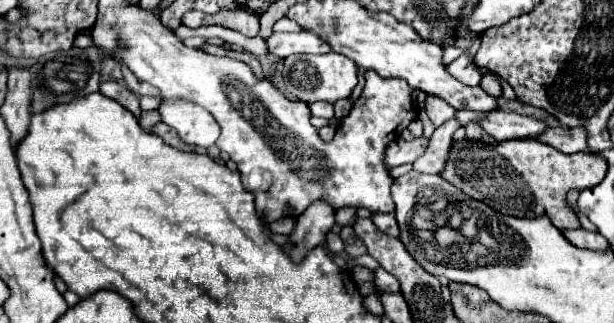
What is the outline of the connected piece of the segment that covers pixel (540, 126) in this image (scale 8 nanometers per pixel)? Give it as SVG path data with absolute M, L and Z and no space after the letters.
M495 110L485 114L485 118L479 120L479 126L499 142L533 138L545 130L543 122L531 116L521 116L517 112L507 112L507 110Z

